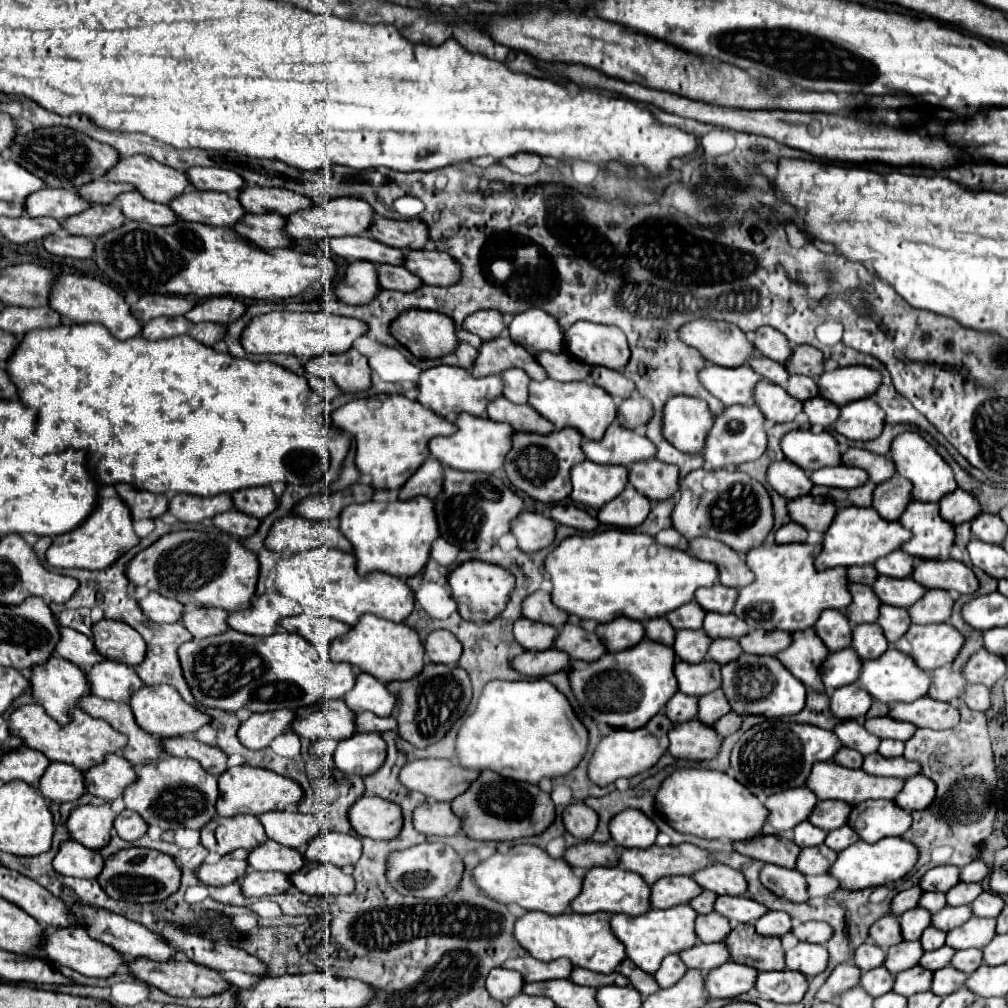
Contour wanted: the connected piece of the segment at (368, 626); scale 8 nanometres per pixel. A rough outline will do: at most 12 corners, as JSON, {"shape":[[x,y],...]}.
{"shape":[[373,614],[329,648],[385,684],[425,666],[419,634]]}

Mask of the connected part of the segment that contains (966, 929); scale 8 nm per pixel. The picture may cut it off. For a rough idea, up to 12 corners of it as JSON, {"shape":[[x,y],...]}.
{"shape":[[973,916],[947,932],[955,950],[985,948],[995,938],[995,920]]}

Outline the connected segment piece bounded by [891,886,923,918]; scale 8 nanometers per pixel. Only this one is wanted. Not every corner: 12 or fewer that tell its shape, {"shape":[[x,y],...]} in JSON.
{"shape":[[919,886],[899,892],[893,898],[893,916],[899,918],[903,912],[919,904]]}

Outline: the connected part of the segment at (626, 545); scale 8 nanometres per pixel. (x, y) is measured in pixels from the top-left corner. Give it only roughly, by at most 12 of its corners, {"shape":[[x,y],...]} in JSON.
{"shape":[[649,534],[569,536],[545,560],[553,604],[639,622],[719,582]]}

